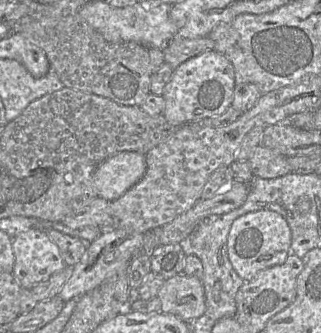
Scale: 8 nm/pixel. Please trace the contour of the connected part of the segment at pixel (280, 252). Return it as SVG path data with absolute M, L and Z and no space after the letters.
M259 210L238 217L232 224L227 241L229 260L236 273L251 281L258 272L283 264L289 256L292 241L291 229L286 219L270 210Z

